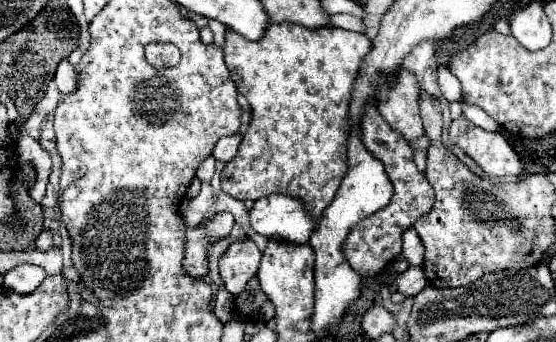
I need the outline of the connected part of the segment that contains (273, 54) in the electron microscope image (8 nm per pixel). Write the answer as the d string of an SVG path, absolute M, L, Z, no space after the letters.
M270 24L256 42L228 28L222 46L224 60L238 92L242 92L252 106L252 122L240 142L236 158L222 170L222 190L238 200L258 200L266 194L296 196L308 204L314 222L318 222L320 212L330 204L346 174L346 114L350 90L370 46L368 36L332 26L306 28L300 24Z

